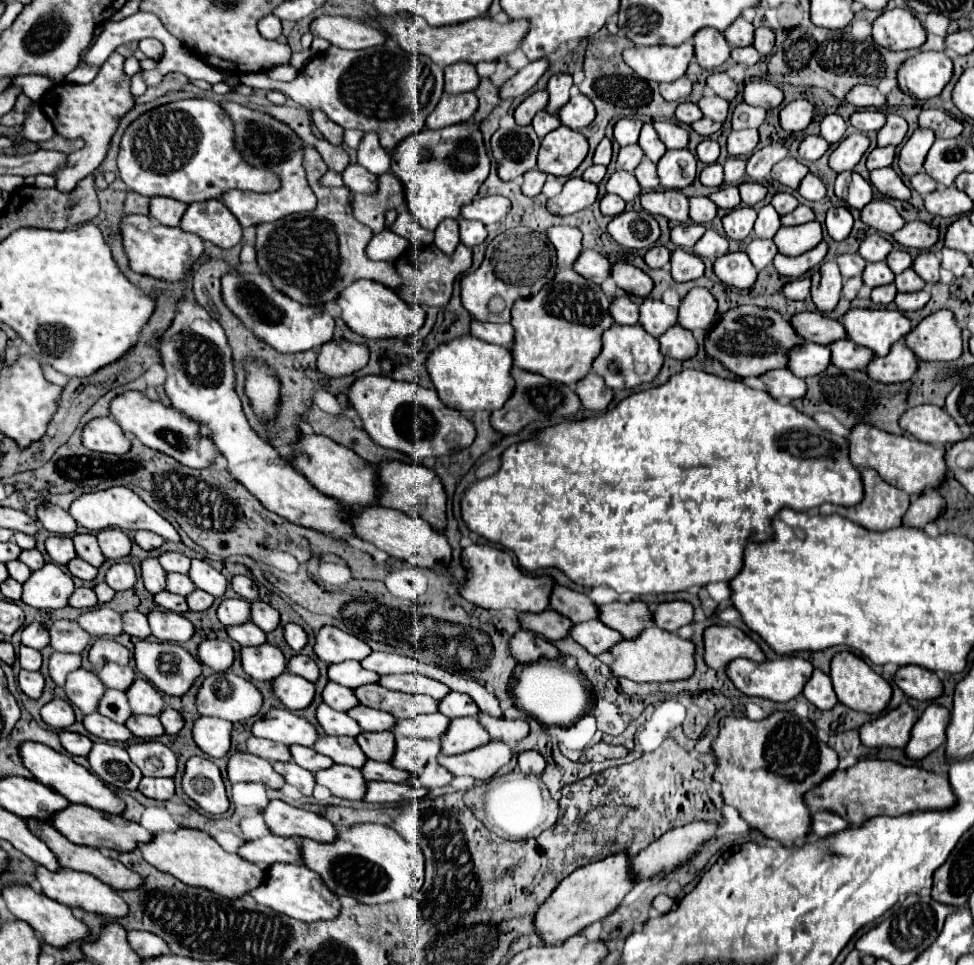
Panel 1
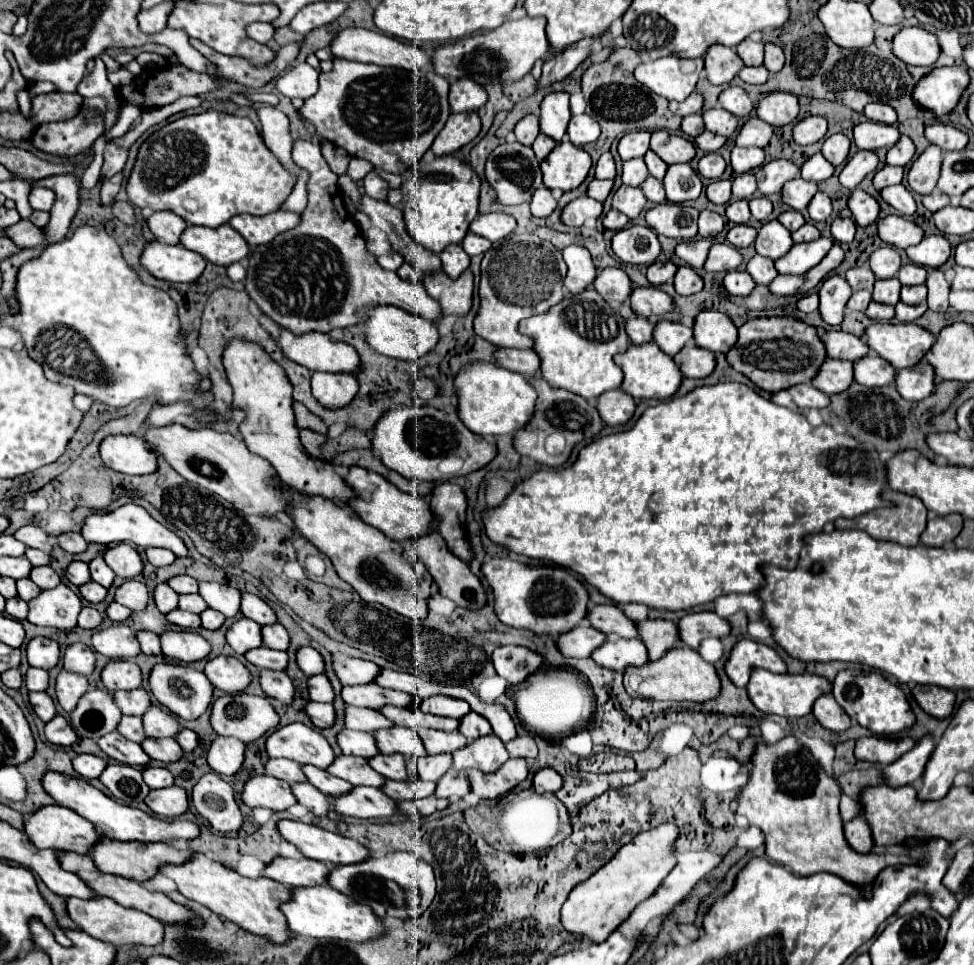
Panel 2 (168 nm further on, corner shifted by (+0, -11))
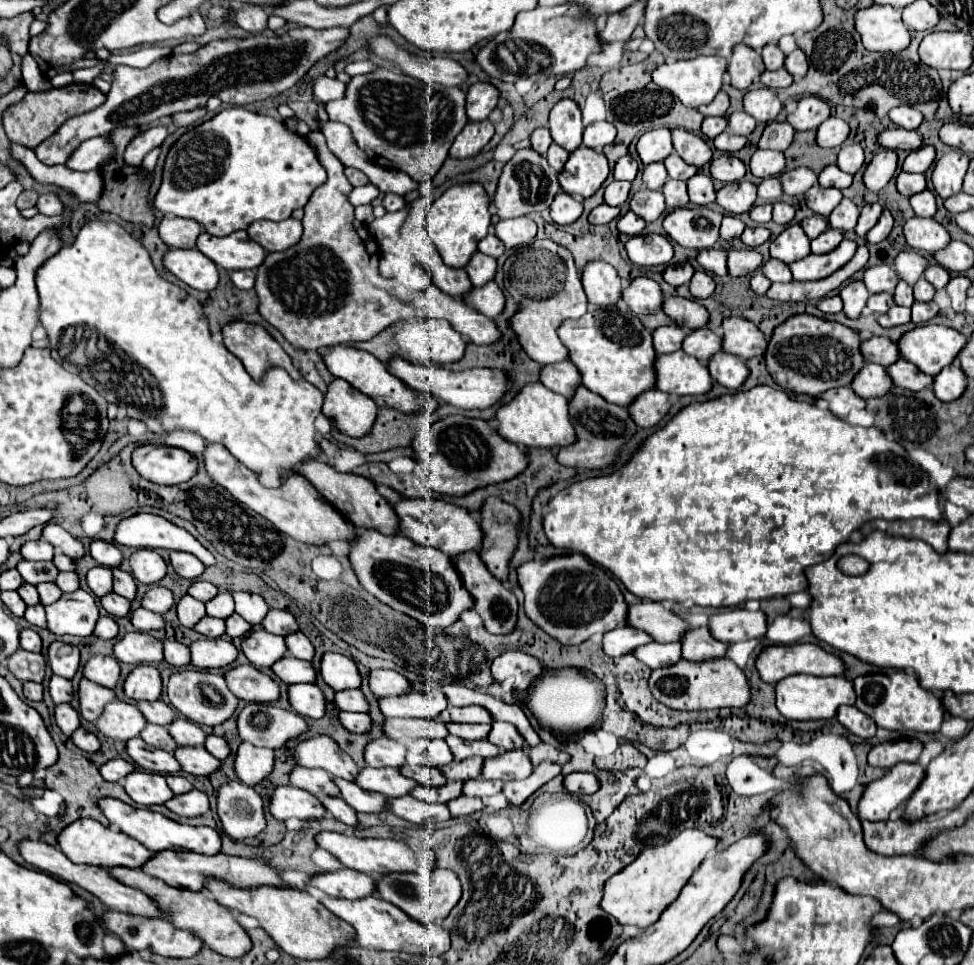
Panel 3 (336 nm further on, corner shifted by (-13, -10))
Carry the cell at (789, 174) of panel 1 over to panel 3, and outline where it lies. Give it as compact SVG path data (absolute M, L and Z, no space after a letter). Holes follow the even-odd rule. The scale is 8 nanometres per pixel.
M819 184L811 186L811 188L807 190L807 194L805 194L807 206L809 206L815 214L819 214L819 216L829 216L831 210L841 202L841 198L843 198L841 190L837 190L837 188L823 188L823 186L819 186Z

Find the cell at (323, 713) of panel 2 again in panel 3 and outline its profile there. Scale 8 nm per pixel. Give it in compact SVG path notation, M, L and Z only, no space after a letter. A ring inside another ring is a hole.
M339 712L341 724L349 730L349 732L367 732L371 726L371 718L369 714L361 714L361 712Z

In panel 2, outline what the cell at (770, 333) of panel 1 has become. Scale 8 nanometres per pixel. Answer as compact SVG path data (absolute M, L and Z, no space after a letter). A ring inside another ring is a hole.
M784 315L746 321L738 329L738 345L728 351L726 359L736 371L744 373L760 389L776 393L792 385L812 381L818 375L822 363L828 359L828 355L816 327L806 325L796 317Z

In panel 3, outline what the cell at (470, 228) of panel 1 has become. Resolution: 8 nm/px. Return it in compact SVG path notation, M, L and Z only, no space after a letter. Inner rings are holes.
M493 225L490 226L487 236L485 236L485 238L479 242L479 252L487 254L487 256L493 256L493 258L499 258L499 256L505 252L503 242L495 238Z

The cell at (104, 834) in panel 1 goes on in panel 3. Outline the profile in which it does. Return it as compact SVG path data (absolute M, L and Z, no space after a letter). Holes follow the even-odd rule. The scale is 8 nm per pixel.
M163 850L157 852L157 858L149 858L149 862L145 862L145 866L141 866L141 872L159 878L171 886L177 888L187 888L187 890L201 890L205 884L205 878L215 876L221 878L233 886L263 886L263 884L271 884L271 886L285 886L285 882L277 876L277 872L273 868L269 868L267 864L259 862L259 860L249 860L249 858L239 858L239 856L227 856L223 852L207 856L207 854L197 854L197 852L185 852L185 850Z

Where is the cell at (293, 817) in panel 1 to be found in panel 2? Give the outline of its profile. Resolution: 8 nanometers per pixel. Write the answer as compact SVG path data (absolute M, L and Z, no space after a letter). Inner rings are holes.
M284 819L278 823L278 831L288 843L296 845L308 859L316 859L322 863L328 861L332 865L350 865L370 859L370 851L362 843L348 839L340 833L324 831L316 825Z

